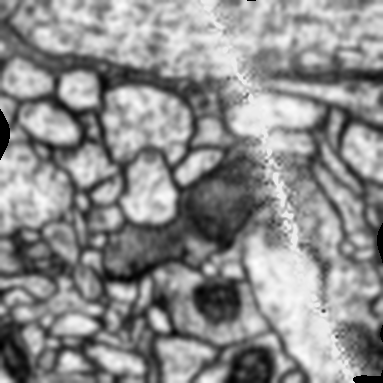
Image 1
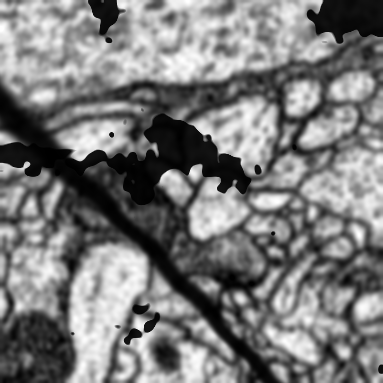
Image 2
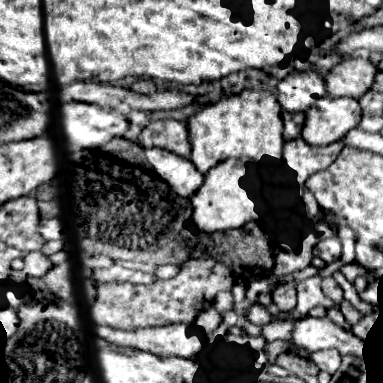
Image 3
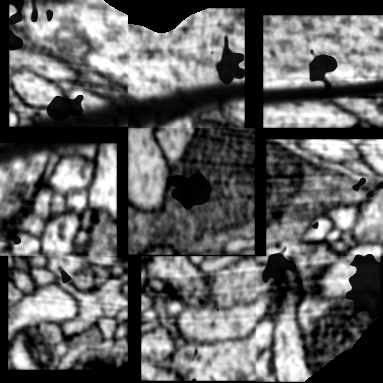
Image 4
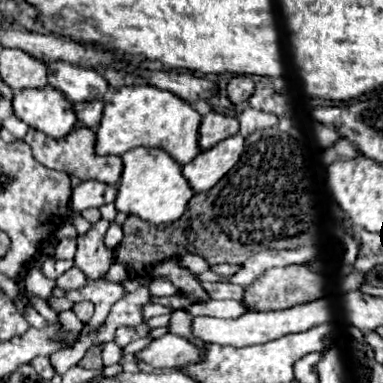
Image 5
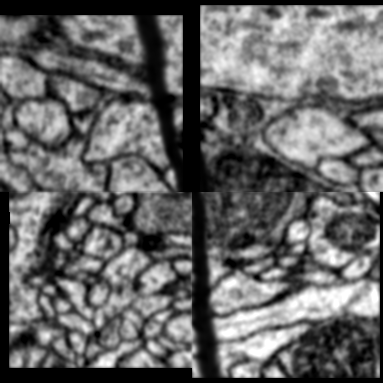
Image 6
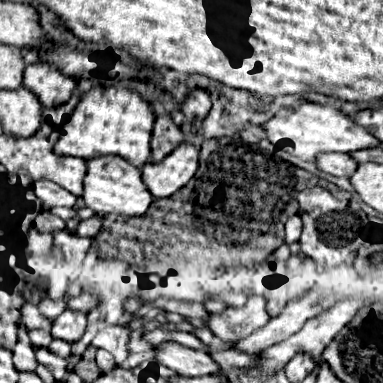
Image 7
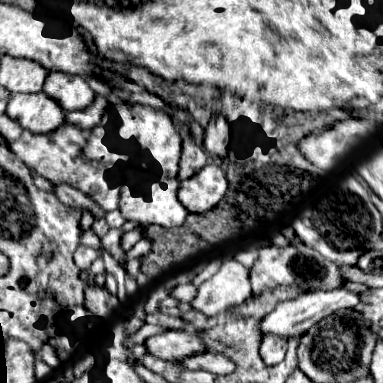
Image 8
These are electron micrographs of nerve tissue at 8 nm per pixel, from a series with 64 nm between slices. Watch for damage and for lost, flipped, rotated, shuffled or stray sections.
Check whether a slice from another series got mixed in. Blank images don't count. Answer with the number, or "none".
none

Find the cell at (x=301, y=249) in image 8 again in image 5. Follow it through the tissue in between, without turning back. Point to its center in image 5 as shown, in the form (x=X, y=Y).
(x=281, y=289)

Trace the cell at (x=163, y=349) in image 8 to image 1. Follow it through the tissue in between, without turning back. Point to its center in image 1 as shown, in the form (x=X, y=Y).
(x=110, y=360)

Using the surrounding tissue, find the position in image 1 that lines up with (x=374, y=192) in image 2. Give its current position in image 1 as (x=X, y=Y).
(x=13, y=202)

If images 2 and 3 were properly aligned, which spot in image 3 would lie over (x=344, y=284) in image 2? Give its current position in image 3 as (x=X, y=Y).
(x=342, y=276)

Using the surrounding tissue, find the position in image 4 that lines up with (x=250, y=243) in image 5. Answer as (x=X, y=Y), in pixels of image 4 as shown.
(x=219, y=233)

